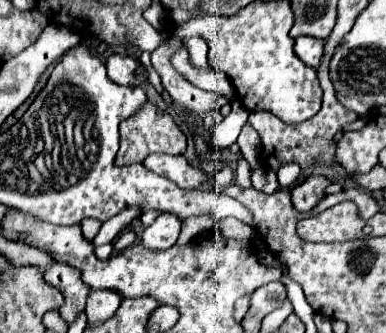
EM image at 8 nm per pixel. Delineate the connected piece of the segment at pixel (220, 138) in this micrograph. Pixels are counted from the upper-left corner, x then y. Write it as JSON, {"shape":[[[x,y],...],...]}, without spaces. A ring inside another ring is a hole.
{"shape":[[[234,99],[232,101],[232,111],[228,117],[224,117],[224,121],[220,121],[214,131],[212,131],[212,147],[214,151],[220,155],[224,149],[228,149],[232,143],[236,143],[238,139],[238,133],[242,129],[242,125],[246,123],[248,119],[248,109],[238,101]]]}

